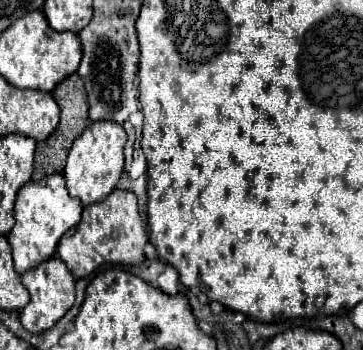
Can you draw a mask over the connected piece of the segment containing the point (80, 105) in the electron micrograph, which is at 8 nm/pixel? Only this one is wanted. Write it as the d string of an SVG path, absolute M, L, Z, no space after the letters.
M77 73L69 75L67 79L63 79L53 91L53 97L57 99L57 105L61 109L61 121L57 125L57 129L53 131L53 135L45 141L39 141L37 143L37 149L35 149L35 171L33 171L33 181L39 181L43 179L45 175L51 175L51 173L63 173L63 167L65 167L65 159L67 159L67 151L71 147L71 143L83 133L83 129L87 127L89 123L89 103L87 103L87 93L85 93L85 87L83 87L83 81Z

